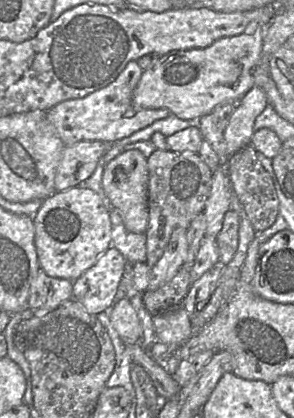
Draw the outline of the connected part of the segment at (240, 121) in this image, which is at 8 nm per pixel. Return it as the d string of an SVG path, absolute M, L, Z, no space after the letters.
M259 86L252 87L235 105L235 110L223 133L229 157L250 145L255 120L267 105L267 96Z

